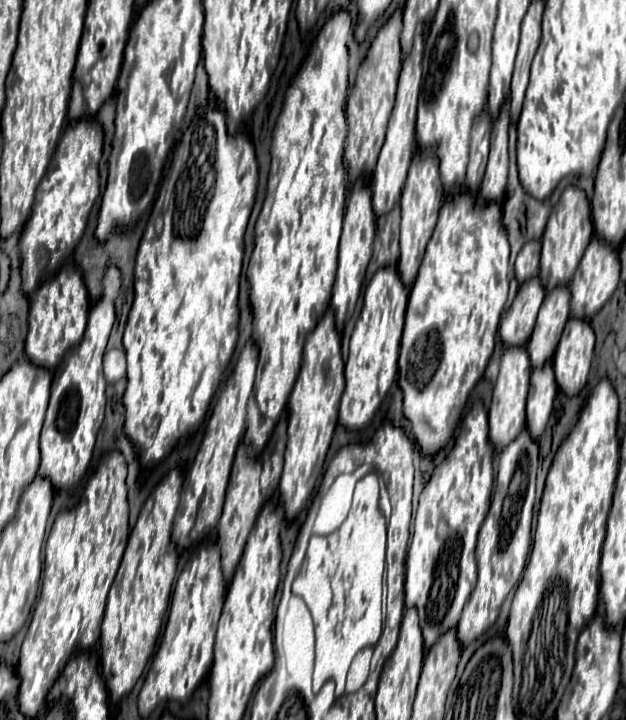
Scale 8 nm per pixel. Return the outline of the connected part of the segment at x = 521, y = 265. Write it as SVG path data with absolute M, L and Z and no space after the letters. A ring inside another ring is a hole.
M527 241L523 245L523 249L519 251L517 261L515 261L515 277L519 283L523 283L539 273L539 251L541 251L539 241Z

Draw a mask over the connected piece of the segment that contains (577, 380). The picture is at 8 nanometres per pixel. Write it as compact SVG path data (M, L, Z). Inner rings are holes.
M569 317L557 351L553 355L553 371L557 385L569 397L577 395L587 383L595 335L585 319Z

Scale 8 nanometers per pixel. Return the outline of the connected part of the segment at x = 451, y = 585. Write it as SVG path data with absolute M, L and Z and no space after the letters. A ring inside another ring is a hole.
M475 401L461 425L457 427L455 443L449 455L441 465L431 473L431 479L425 483L419 495L419 507L415 515L415 531L409 541L407 561L405 561L405 607L417 607L425 649L429 649L439 635L447 629L453 629L459 621L459 613L475 585L475 541L477 533L485 521L487 509L491 505L493 489L493 445L489 441L487 427L487 409L481 401Z

